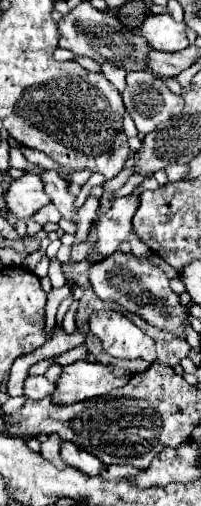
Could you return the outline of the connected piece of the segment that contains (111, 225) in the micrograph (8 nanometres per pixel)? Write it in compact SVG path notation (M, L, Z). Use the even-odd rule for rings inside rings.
M128 194L112 202L112 208L96 218L98 230L98 248L104 256L110 256L118 250L122 242L129 242L132 253L137 257L151 256L152 251L132 230L132 216L140 204L138 194Z

